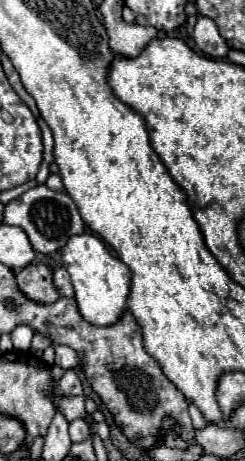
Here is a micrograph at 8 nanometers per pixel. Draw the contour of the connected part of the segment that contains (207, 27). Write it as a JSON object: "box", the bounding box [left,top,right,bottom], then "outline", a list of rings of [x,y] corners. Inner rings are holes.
{"box":[193,17,229,57],"outline":[[[199,17],[195,31],[193,31],[195,45],[209,57],[225,57],[229,51],[229,45],[219,35],[217,25],[209,17]]]}

